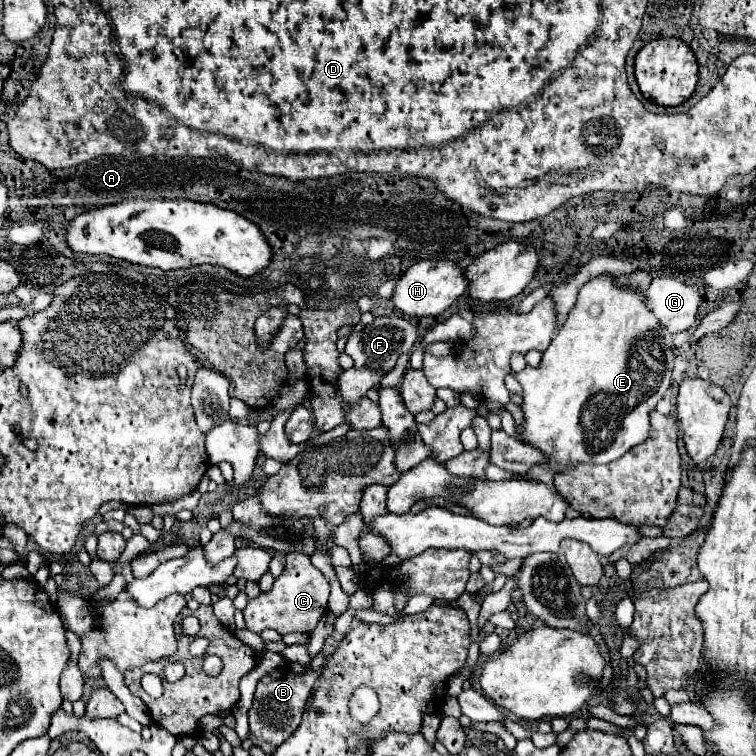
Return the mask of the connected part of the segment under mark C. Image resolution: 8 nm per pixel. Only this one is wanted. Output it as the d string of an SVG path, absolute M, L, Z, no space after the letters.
M291 552L287 554L287 564L283 574L275 580L271 592L259 594L257 598L249 600L247 608L243 610L247 630L261 634L267 628L277 630L279 634L291 632L311 632L321 616L327 612L327 600L330 595L330 583L313 564L307 554Z

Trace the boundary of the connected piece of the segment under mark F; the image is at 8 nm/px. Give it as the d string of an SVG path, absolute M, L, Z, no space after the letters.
M379 316L371 324L367 324L361 332L353 332L347 340L345 352L353 358L355 368L379 368L383 374L389 374L403 352L411 352L417 342L417 328L397 316Z

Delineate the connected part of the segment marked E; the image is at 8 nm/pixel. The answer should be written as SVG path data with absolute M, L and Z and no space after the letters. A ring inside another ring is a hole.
M599 276L599 278L593 278L589 284L585 284L579 290L577 302L571 308L571 312L567 316L567 322L553 336L553 342L543 352L541 364L537 368L527 366L521 372L513 372L513 376L517 378L517 382L523 388L523 404L519 406L523 410L523 422L517 426L517 432L521 434L521 440L525 444L535 446L537 450L543 450L543 454L547 454L545 466L549 470L553 470L557 464L561 464L561 466L577 466L579 462L585 462L585 464L609 464L609 462L621 458L627 450L631 450L633 446L637 446L639 442L643 442L647 438L647 432L649 432L649 412L655 410L657 402L665 396L665 392L667 392L667 388L671 384L671 372L673 372L673 364L671 362L675 358L675 348L671 344L671 334L661 330L657 318L645 308L645 296L643 294L639 294L639 292L635 292L631 288L617 288L613 284L613 278L615 276ZM583 416L587 416L587 422L585 422L587 426L581 422Z

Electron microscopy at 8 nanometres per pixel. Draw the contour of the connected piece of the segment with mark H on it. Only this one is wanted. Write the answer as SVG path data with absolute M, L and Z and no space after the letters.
M419 260L405 270L397 280L397 288L391 296L393 304L409 316L439 316L443 314L455 298L465 294L467 278L463 270L449 260Z

